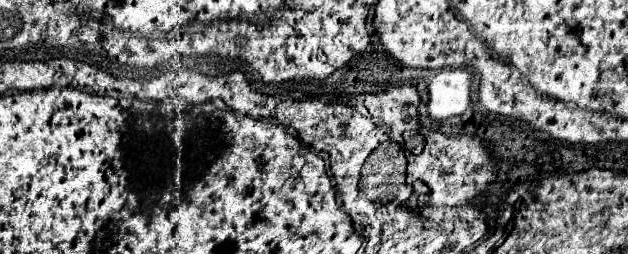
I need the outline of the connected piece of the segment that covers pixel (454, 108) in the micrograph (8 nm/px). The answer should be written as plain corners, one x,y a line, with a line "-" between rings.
441,70
429,82
427,116
431,120
447,120
461,116
469,108
471,74
465,70

